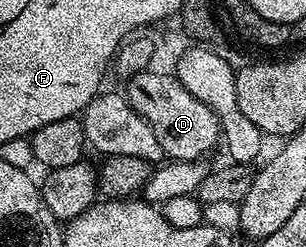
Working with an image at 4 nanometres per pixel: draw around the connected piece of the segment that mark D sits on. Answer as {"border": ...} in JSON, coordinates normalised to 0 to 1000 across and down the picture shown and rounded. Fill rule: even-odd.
{"border":[[[503,287],[461,291],[408,328],[405,385],[415,413],[431,445],[444,445],[444,462],[458,462],[458,478],[471,478],[471,494],[484,494],[484,510],[497,510],[497,526],[510,526],[510,563],[523,571],[533,619],[556,648],[673,640],[719,583],[706,462],[637,385],[621,381],[565,304],[539,308],[529,291]]]}

